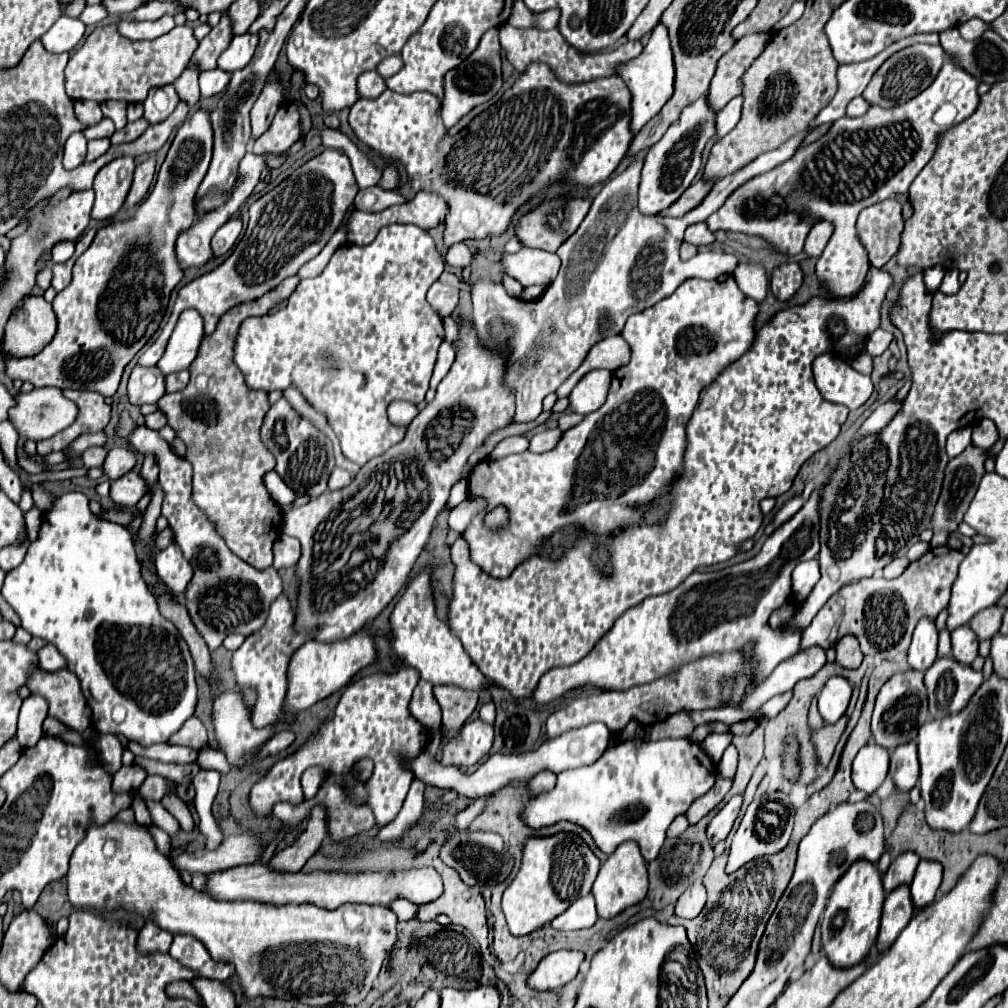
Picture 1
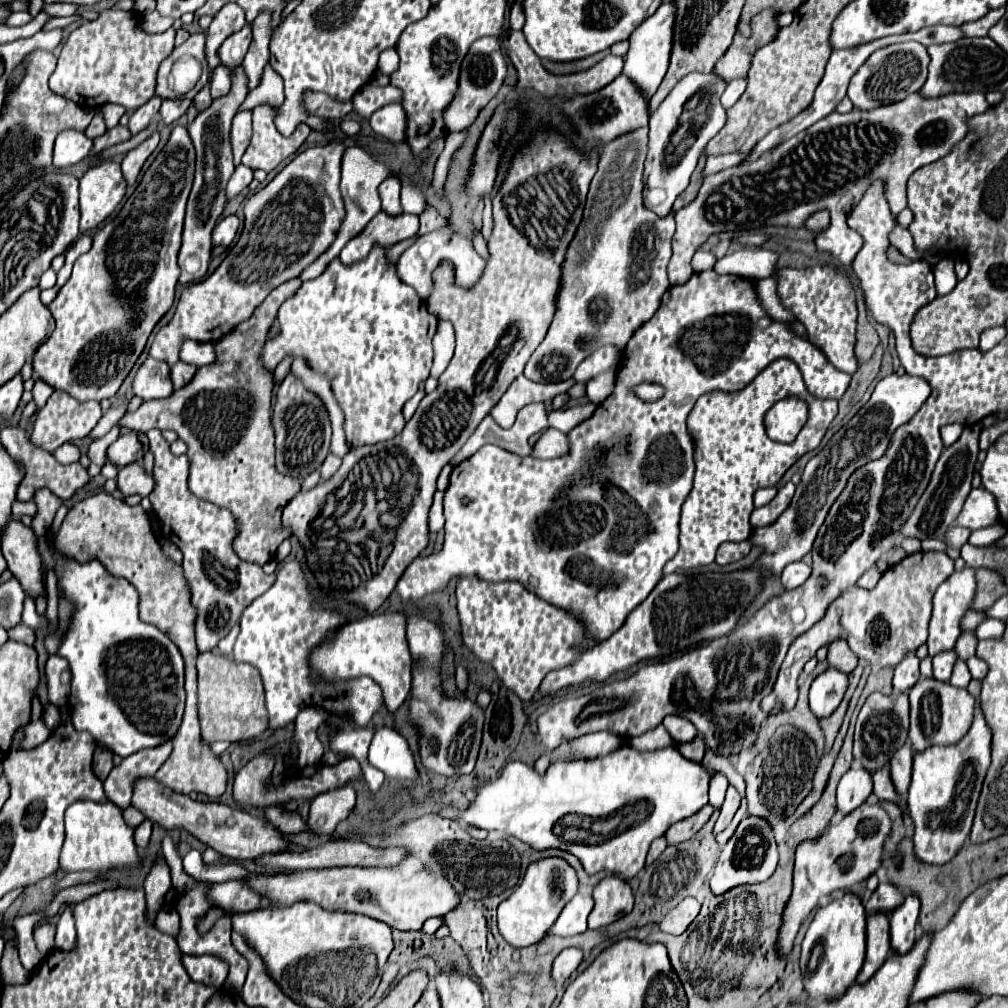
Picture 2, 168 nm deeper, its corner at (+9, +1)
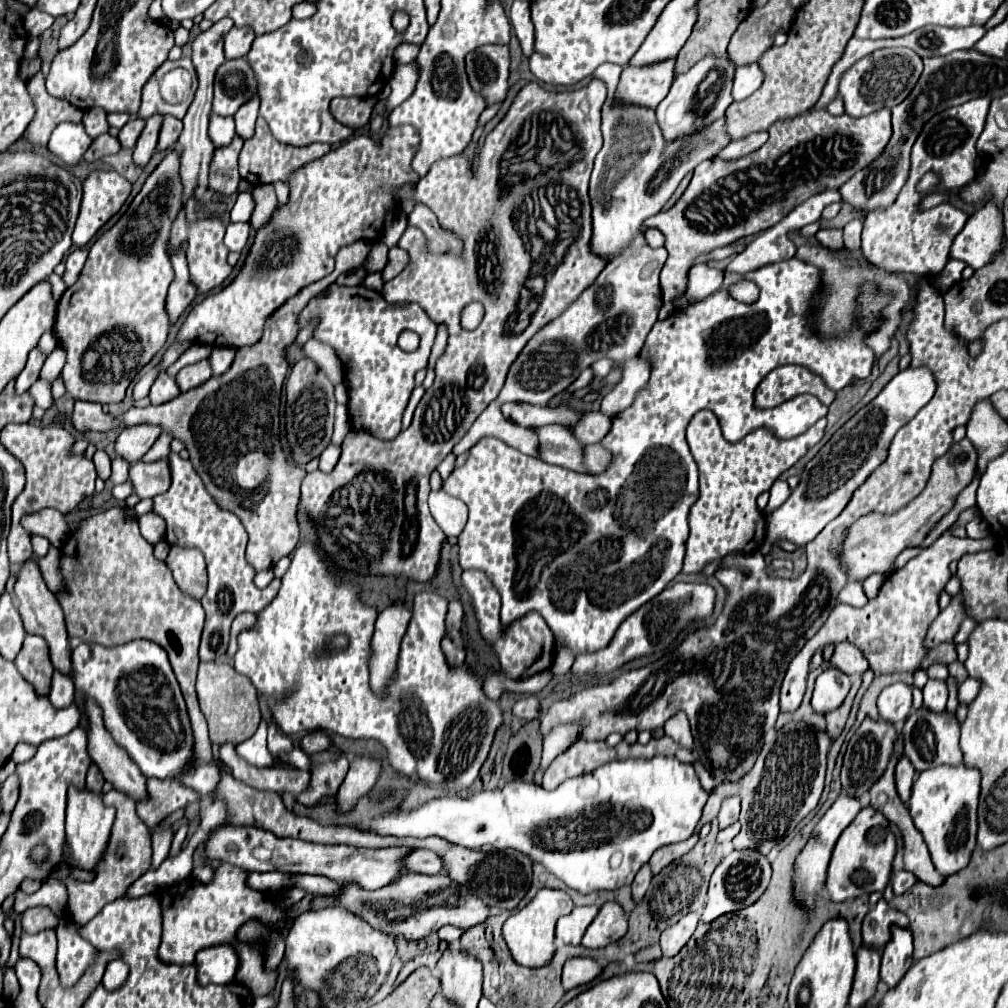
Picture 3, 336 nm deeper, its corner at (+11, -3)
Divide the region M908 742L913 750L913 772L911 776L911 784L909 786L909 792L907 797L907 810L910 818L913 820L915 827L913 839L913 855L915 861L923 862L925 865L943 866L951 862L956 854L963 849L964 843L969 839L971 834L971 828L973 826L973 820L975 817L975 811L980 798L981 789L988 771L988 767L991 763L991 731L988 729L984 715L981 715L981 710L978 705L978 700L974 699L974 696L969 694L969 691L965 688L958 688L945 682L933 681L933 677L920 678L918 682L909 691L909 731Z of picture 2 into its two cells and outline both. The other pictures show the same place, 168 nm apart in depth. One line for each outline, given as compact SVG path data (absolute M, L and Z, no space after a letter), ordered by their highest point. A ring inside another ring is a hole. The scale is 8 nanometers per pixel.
M933 677L920 678L909 691L908 742L913 753L923 753L931 746L952 746L968 734L978 700L965 688L945 682L933 681Z
M976 704L970 730L961 742L952 746L931 746L931 749L913 755L907 810L915 827L912 836L915 861L932 866L947 865L963 849L964 843L971 834L978 799L991 763L991 742L991 731L988 729L984 715L981 715L979 705Z

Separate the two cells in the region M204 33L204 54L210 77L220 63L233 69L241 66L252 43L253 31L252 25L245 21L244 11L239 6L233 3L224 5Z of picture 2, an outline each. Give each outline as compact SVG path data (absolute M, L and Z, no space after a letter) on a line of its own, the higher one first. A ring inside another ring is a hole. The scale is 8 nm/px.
M228 3L219 10L213 17L209 28L205 30L205 59L208 62L210 69L209 76L213 75L213 71L221 63L219 48L222 46L224 40L231 36L234 32L242 29L245 21L244 11L239 6Z
M249 23L244 24L242 29L228 36L219 48L221 64L225 64L233 69L241 66L244 55L247 54L250 43L252 43L252 38L252 25Z

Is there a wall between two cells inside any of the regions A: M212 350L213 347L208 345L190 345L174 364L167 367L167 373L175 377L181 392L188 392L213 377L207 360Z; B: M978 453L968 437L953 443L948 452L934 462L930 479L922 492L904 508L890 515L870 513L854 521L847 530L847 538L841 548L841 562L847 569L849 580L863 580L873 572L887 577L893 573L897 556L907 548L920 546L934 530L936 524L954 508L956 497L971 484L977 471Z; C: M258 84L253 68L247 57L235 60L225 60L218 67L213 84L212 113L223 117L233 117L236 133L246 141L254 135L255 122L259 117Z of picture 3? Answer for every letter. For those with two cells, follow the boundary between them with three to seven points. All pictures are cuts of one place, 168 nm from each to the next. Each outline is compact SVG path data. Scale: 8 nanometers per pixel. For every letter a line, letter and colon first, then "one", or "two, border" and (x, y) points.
A: two, border (206, 359), (200, 359), (186, 365), (176, 376)
B: one
C: two, border (256, 95), (254, 94), (247, 100), (235, 112), (233, 117)

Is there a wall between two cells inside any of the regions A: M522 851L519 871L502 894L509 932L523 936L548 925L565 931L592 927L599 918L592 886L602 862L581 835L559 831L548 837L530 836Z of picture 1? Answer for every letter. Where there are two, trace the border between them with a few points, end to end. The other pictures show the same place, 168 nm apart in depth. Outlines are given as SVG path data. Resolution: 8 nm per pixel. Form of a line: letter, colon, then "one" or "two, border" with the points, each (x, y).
A: two, border (591, 892), (589, 891), (576, 898), (563, 911), (557, 914), (550, 921), (549, 925)

